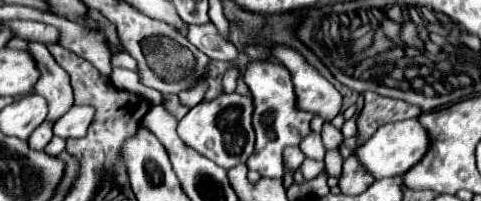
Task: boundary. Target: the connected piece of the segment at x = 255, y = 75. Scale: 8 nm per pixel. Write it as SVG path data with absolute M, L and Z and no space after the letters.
M251 61L243 71L243 81L253 97L253 129L257 133L255 151L247 159L247 167L261 173L261 177L283 179L285 177L285 159L283 151L287 147L299 147L301 141L311 133L311 121L315 113L303 111L297 107L297 95L293 79L287 67L271 61Z

